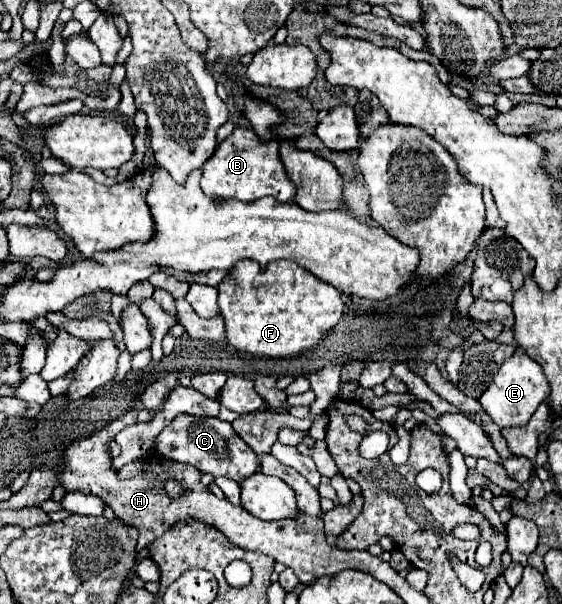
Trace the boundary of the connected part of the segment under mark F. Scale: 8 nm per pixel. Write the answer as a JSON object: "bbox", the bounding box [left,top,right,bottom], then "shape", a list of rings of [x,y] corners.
{"bbox":[219,260,345,358],"shape":[[[241,260],[219,284],[219,308],[221,316],[225,318],[227,340],[237,350],[267,358],[287,358],[307,348],[313,348],[323,338],[323,334],[327,334],[339,322],[345,304],[341,294],[331,284],[319,280],[295,262],[279,260],[271,262],[267,268],[261,268],[253,260]]]}

